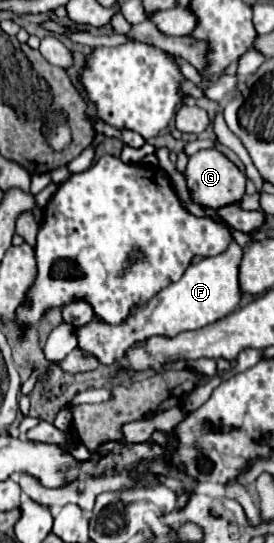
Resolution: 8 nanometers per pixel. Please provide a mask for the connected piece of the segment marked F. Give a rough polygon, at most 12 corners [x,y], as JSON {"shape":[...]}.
{"shape":[[244,250],[190,264],[126,320],[76,328],[100,364],[136,342],[172,338],[232,314]]}

